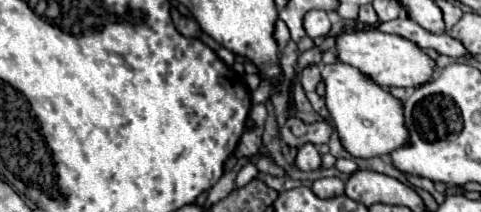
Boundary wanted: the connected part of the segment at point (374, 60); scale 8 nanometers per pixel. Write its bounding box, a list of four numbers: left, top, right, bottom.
[336,31,436,87]

